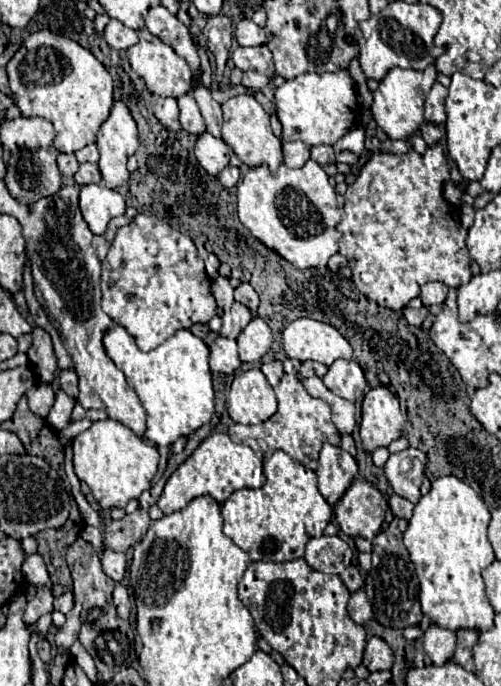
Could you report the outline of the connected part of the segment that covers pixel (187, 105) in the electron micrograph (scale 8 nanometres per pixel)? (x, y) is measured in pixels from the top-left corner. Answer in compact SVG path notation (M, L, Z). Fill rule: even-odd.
M187 93L187 95L179 97L177 101L179 101L179 111L181 111L181 127L193 135L205 133L205 123L203 123L201 111L199 111L193 95Z

